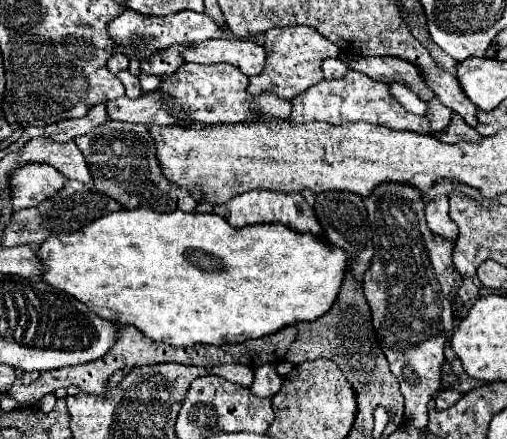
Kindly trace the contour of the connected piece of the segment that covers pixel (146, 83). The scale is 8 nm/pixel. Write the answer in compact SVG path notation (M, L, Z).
M142 74L139 76L140 85L144 92L154 91L160 87L160 77L156 75Z

